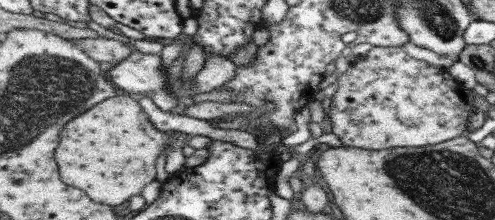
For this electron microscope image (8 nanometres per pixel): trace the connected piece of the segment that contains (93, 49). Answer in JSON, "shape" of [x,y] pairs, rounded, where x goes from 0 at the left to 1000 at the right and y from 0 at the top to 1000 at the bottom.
{"shape":[[[180,173],[149,186],[168,232],[176,236],[194,282],[212,305],[238,291],[257,268],[271,223],[255,214],[248,191],[232,177]]]}

